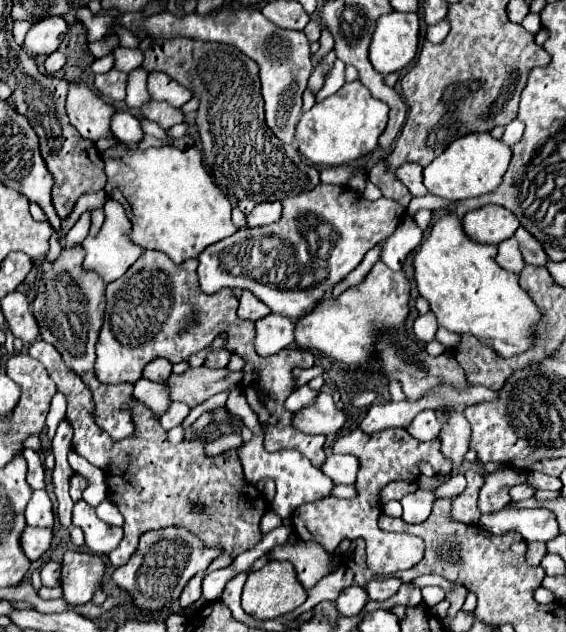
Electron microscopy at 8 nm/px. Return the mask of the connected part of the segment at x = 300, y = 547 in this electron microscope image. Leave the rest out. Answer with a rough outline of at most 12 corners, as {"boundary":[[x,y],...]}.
{"boundary":[[314,541],[274,547],[290,561],[306,591],[340,567]]}

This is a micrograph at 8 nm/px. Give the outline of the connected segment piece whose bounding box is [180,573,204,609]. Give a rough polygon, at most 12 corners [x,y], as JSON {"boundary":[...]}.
{"boundary":[[204,573],[194,575],[180,595],[180,605],[186,609],[196,603]]}

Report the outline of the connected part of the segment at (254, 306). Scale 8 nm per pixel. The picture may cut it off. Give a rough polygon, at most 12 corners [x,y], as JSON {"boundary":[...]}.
{"boundary":[[242,291],[238,317],[258,321],[268,315],[266,303],[252,291]]}

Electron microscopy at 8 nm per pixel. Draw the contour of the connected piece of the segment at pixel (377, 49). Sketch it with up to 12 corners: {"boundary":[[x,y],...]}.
{"boundary":[[392,11],[378,19],[370,63],[394,73],[418,53],[420,17]]}

